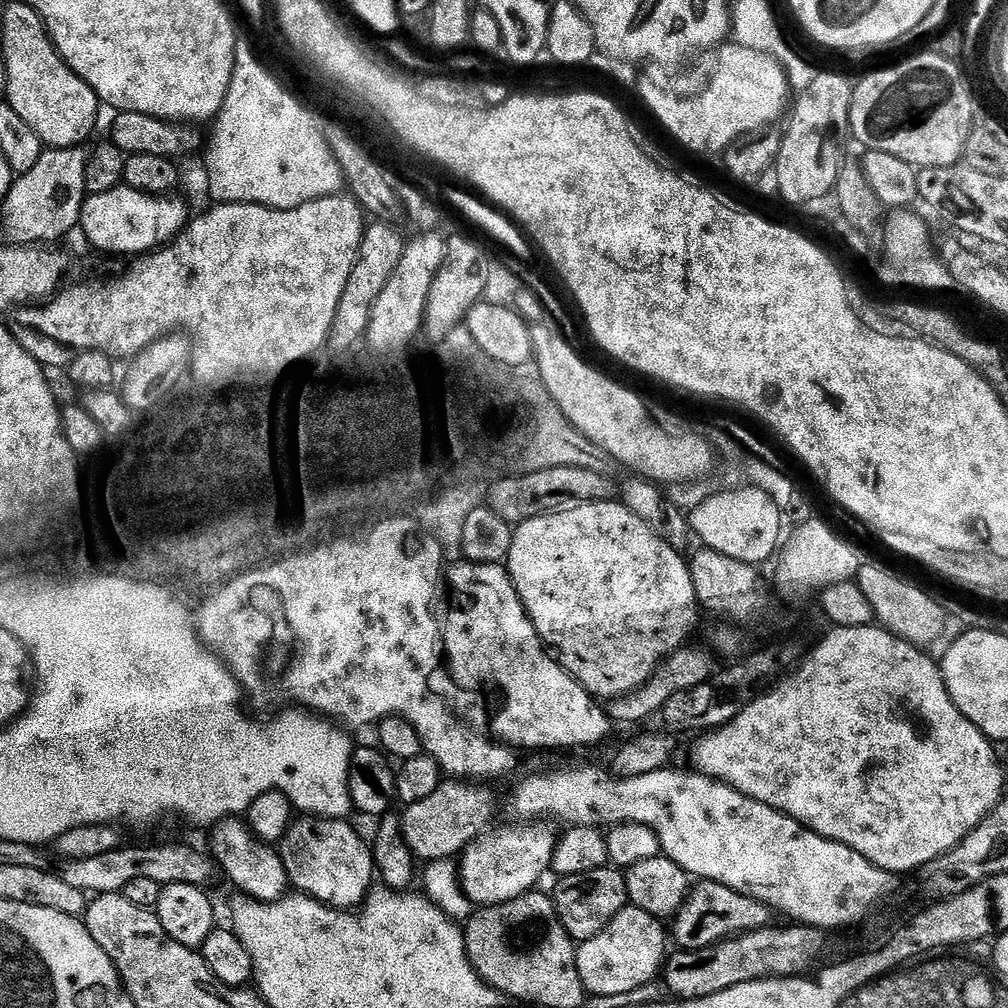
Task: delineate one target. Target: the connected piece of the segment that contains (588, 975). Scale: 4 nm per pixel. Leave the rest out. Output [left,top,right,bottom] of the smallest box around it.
[576,906,666,996]

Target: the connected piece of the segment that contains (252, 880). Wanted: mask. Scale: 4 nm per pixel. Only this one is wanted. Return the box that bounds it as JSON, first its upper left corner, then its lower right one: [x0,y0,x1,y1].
[211,818,290,902]

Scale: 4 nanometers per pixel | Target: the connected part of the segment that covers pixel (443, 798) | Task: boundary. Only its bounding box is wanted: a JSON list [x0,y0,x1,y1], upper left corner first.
[402,778,492,861]

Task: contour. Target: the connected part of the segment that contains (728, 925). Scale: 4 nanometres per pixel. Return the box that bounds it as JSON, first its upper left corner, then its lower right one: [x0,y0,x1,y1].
[670,880,770,952]

